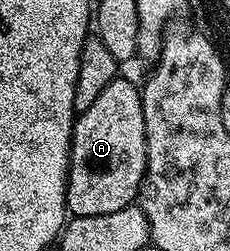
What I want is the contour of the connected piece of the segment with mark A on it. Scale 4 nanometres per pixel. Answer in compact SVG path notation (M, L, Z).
M118 76L102 88L98 100L94 100L94 104L90 104L90 108L86 108L86 112L79 114L73 122L66 188L66 204L72 218L106 216L106 212L118 212L118 208L126 208L137 201L148 159L140 92L141 87L137 83L135 86L130 79Z

